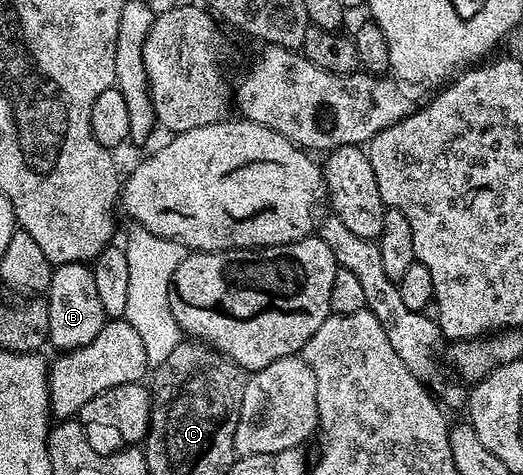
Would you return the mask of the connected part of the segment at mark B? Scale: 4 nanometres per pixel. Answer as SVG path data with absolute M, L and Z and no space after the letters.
M88 263L56 265L49 283L47 299L49 301L49 344L57 347L58 353L71 352L74 348L87 346L87 342L91 342L91 338L95 338L95 334L103 330L107 317L103 310L103 302L99 302L95 274Z

